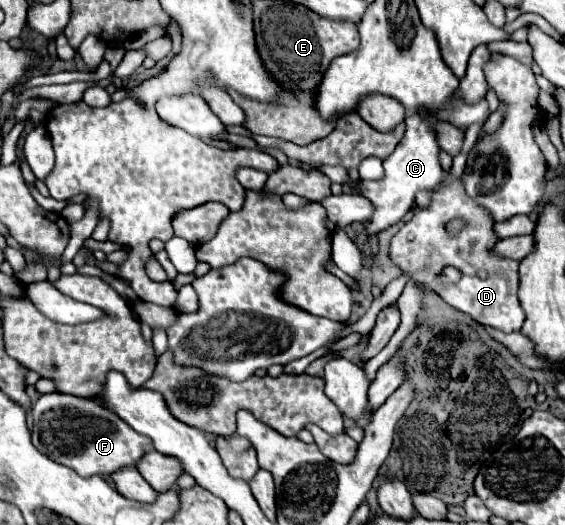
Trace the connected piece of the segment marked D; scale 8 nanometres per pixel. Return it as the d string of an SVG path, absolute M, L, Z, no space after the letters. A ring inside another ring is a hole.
M457 178L447 188L433 188L431 204L427 208L417 208L415 216L391 240L389 252L401 270L409 272L411 278L425 284L425 288L437 292L453 308L463 310L489 328L517 332L525 322L525 314L517 298L519 262L501 256L489 256L487 252L495 242L497 238L493 234L493 220L489 220L489 212L479 204L473 204L473 200L465 194L465 186ZM451 218L463 218L467 222L457 236L449 236L445 232L445 222ZM445 266L455 266L463 272L457 284L441 286L435 280Z

